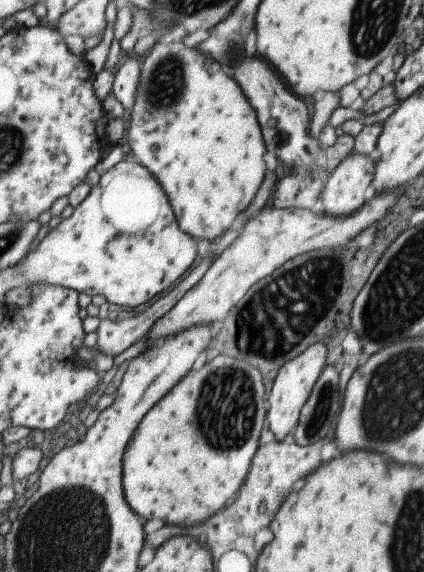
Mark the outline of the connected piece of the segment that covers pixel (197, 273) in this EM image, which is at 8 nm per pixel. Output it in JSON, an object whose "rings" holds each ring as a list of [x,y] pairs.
{"rings":[[[203,256],[200,264],[193,268],[184,278],[184,280],[180,280],[180,284],[176,286],[171,292],[168,292],[166,296],[162,299],[155,302],[150,308],[145,310],[141,314],[134,315],[132,317],[126,317],[122,320],[108,320],[107,318],[100,320],[100,326],[98,326],[98,330],[96,330],[97,341],[95,346],[98,346],[104,354],[108,354],[108,356],[118,356],[122,352],[125,352],[130,348],[130,346],[134,346],[136,344],[136,340],[140,340],[146,332],[150,331],[150,328],[154,325],[155,321],[158,321],[160,318],[163,318],[186,294],[204,278],[206,272],[208,272],[210,266],[216,259],[211,259],[209,256]]]}

